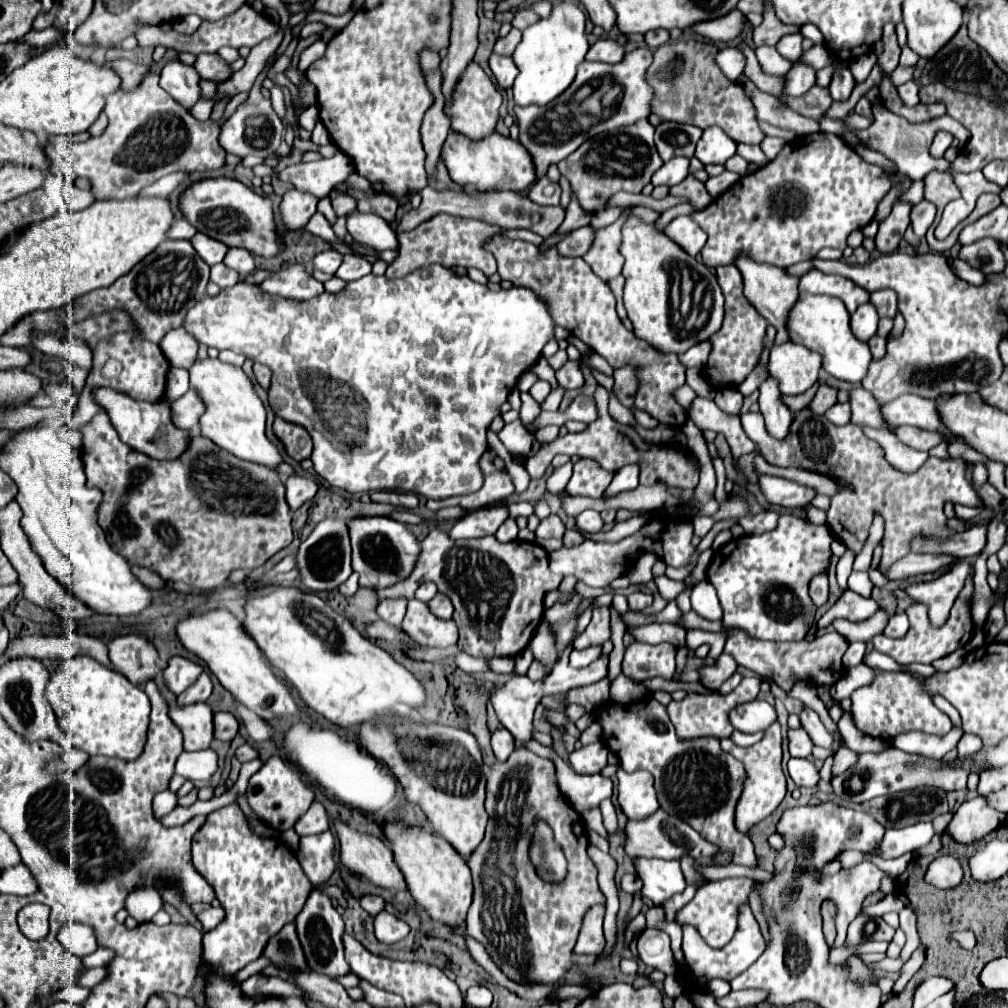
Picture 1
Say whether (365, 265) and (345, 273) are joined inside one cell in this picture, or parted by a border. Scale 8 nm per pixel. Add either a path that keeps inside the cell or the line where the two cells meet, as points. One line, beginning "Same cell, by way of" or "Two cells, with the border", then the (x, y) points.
Same cell, by way of (359, 273)

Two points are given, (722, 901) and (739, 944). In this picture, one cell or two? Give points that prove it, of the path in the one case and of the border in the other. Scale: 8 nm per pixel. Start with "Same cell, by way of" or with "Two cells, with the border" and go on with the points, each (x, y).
Two cells, with the border (711, 947), (720, 948), (724, 945), (727, 945), (730, 942), (730, 939), (735, 935), (735, 930), (737, 930), (738, 907), (742, 903), (747, 904)

